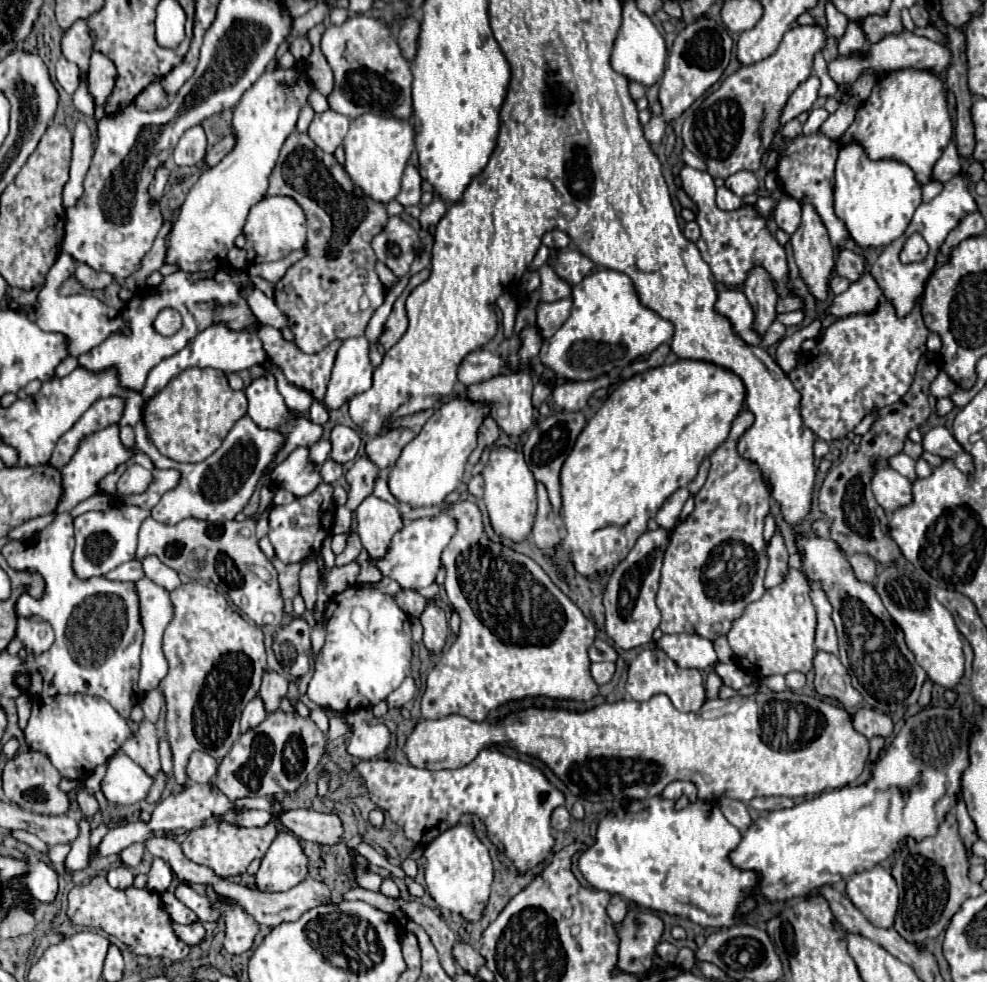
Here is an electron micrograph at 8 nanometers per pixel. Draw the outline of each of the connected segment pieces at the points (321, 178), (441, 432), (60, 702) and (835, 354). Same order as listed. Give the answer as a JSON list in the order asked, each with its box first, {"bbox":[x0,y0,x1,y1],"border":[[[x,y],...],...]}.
[{"bbox":[267,131,387,353],"border":[[[293,131],[293,135],[289,135],[285,141],[277,167],[269,177],[267,195],[287,195],[295,199],[307,217],[305,257],[289,267],[285,277],[275,285],[275,303],[289,319],[289,329],[295,335],[295,345],[303,353],[317,353],[335,339],[345,341],[349,337],[363,335],[371,315],[385,297],[385,287],[375,271],[377,257],[371,249],[371,239],[387,223],[385,205],[363,193],[363,189],[357,187],[345,169],[337,163],[335,155],[321,151],[307,133],[299,131]]]},{"bbox":[389,399,489,507],"border":[[[455,399],[441,405],[435,415],[423,425],[421,433],[405,445],[399,461],[389,475],[391,495],[409,507],[433,507],[441,505],[445,497],[461,483],[467,457],[477,445],[477,427],[489,413],[489,407],[481,403],[469,403],[469,399]]]},{"bbox":[25,693,131,781],"border":[[[81,693],[33,699],[33,715],[25,729],[27,745],[47,755],[53,767],[73,781],[83,781],[85,771],[93,771],[115,755],[127,737],[131,737],[127,721],[105,699]]]},{"bbox":[789,295,929,441],"border":[[[923,295],[915,299],[915,307],[911,313],[899,317],[891,301],[883,297],[871,315],[855,313],[837,319],[833,325],[825,329],[825,335],[821,335],[815,349],[799,355],[795,369],[789,373],[789,379],[795,385],[795,389],[801,393],[803,423],[817,435],[817,438],[823,441],[845,439],[847,433],[853,431],[863,417],[867,417],[877,409],[897,403],[909,391],[917,363],[921,355],[927,351],[925,339],[929,331],[923,323],[921,303],[923,303]]]}]

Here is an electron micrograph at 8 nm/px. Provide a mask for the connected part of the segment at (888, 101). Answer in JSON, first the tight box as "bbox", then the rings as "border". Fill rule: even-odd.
{"bbox":[839,69,953,185],"border":[[[905,69],[893,71],[875,83],[869,99],[857,109],[853,125],[845,131],[839,143],[859,143],[873,161],[889,159],[905,163],[915,173],[917,183],[927,185],[931,181],[933,165],[947,147],[951,133],[953,127],[943,83],[929,71]]]}

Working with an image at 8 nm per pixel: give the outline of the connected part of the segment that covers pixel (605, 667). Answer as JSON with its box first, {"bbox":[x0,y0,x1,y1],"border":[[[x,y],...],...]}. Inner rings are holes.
{"bbox":[591,663,615,685],"border":[[[593,663],[591,665],[591,677],[595,679],[597,685],[605,685],[613,679],[615,673],[615,663]]]}

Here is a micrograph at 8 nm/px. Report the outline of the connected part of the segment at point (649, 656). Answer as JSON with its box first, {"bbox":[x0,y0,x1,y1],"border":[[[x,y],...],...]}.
{"bbox":[625,649,705,711],"border":[[[645,649],[637,655],[637,659],[629,665],[629,679],[625,683],[627,693],[635,701],[647,701],[653,695],[665,693],[673,707],[679,711],[699,711],[705,701],[703,677],[697,669],[681,669],[677,667],[661,649]]]}

